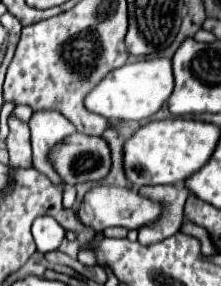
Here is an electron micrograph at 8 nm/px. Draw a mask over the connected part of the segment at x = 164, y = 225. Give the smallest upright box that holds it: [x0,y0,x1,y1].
[139,186,189,244]

